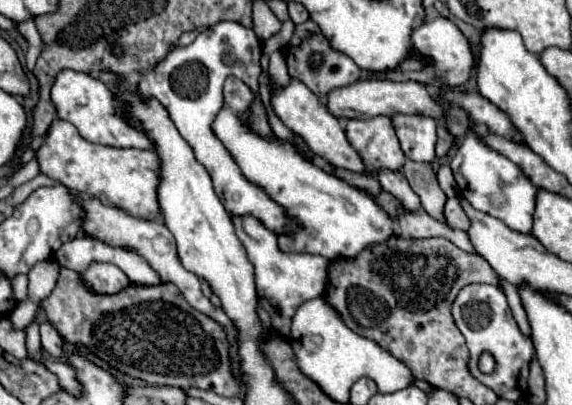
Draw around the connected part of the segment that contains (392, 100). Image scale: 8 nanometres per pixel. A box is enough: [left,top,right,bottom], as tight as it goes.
[328,79,446,119]

